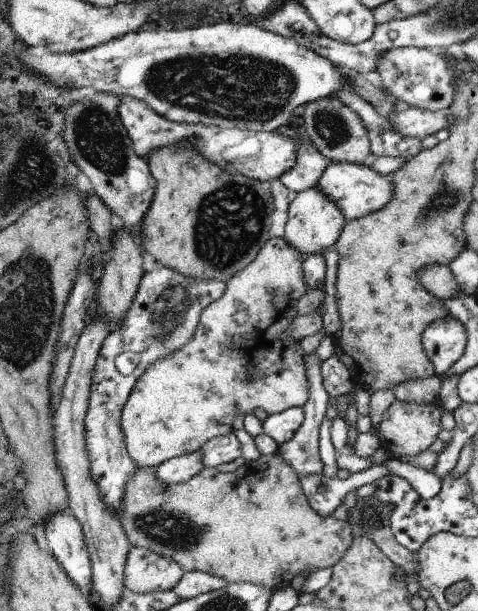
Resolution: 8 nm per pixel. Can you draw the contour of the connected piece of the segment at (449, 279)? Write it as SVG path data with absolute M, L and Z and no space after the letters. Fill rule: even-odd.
M434 263L431 266L424 267L423 270L419 271L420 283L424 284L424 287L427 288L429 292L433 296L436 296L436 299L450 299L450 297L457 297L461 295L462 292L460 289L460 285L458 285L458 281L454 279L454 275L452 275L452 271L448 266L438 265L438 263Z

